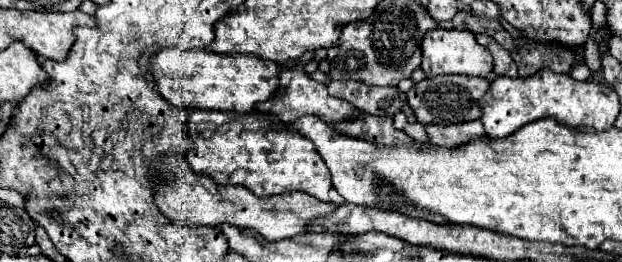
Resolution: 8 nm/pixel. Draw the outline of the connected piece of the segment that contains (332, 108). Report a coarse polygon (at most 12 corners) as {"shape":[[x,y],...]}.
{"shape":[[302,68],[280,70],[278,96],[256,110],[284,124],[314,114],[328,124],[360,112]]}

